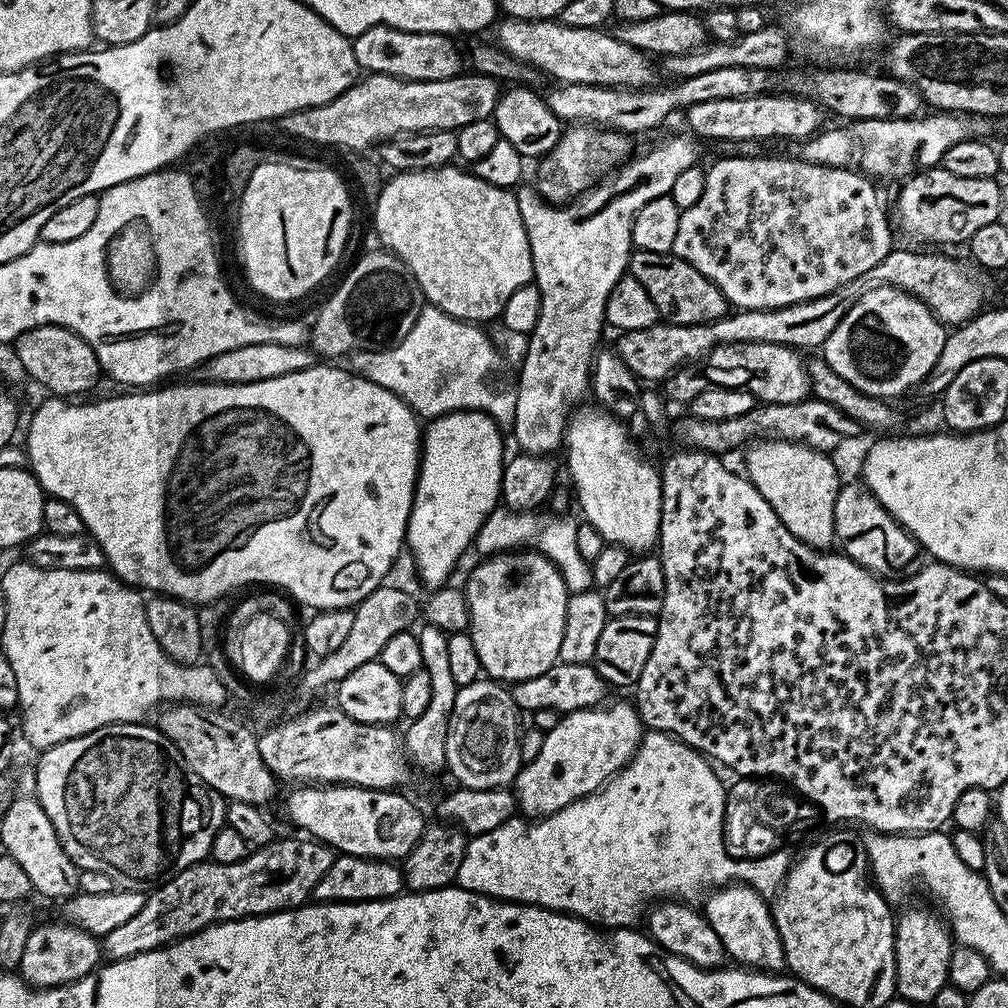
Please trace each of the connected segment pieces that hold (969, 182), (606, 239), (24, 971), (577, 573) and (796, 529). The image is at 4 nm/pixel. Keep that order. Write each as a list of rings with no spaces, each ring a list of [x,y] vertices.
[[[937,166],[935,168],[926,168],[919,172],[913,172],[911,176],[903,181],[904,184],[900,188],[900,197],[896,200],[896,216],[917,236],[920,240],[925,240],[925,245],[934,246],[930,244],[960,244],[963,245],[967,240],[972,237],[978,230],[982,230],[982,226],[990,226],[997,223],[1001,219],[1000,207],[1004,204],[1004,196],[1000,193],[1000,188],[996,185],[997,181],[990,177],[962,177],[961,175],[952,174],[948,170]]]
[[[691,135],[688,136],[676,136],[673,140],[642,153],[641,156],[633,155],[611,174],[593,183],[586,196],[587,199],[604,200],[597,208],[592,200],[578,205],[577,208],[555,208],[555,203],[545,200],[532,186],[521,187],[515,193],[518,210],[522,214],[522,222],[526,226],[530,242],[534,283],[540,291],[540,317],[527,337],[528,349],[525,350],[524,361],[520,364],[520,381],[514,384],[516,405],[510,431],[520,452],[547,456],[556,454],[559,448],[561,451],[566,440],[570,413],[577,407],[575,404],[590,392],[593,357],[600,344],[600,331],[606,328],[606,302],[616,283],[628,272],[628,260],[634,251],[632,231],[636,212],[642,210],[646,202],[669,195],[682,170],[697,167],[699,160],[696,159],[700,156],[701,145]]]
[[[71,922],[63,923],[37,923],[33,927],[30,938],[26,938],[26,950],[22,950],[22,962],[18,975],[20,979],[34,988],[57,988],[63,984],[73,984],[83,976],[97,971],[98,965],[101,963],[101,941]]]
[[[503,506],[496,507],[491,512],[491,514],[487,516],[487,518],[484,520],[482,526],[479,528],[479,533],[478,533],[478,535],[476,535],[476,539],[474,541],[475,552],[477,551],[478,553],[480,553],[478,555],[480,555],[481,557],[487,558],[492,555],[497,555],[501,552],[518,550],[518,549],[521,549],[522,547],[538,551],[538,552],[542,553],[544,556],[548,556],[550,558],[550,560],[552,562],[554,562],[556,568],[559,569],[560,573],[562,574],[563,581],[566,582],[566,586],[567,586],[570,594],[584,593],[584,592],[591,591],[595,587],[595,584],[593,582],[593,572],[592,572],[592,568],[591,568],[591,563],[588,560],[582,558],[582,554],[580,554],[578,551],[578,544],[577,544],[578,522],[575,519],[572,520],[566,516],[552,517],[552,516],[540,516],[540,515],[544,515],[544,514],[539,514],[537,511],[535,511],[535,512],[518,512],[518,511],[514,511],[510,508],[506,508]]]
[[[757,439],[749,443],[746,475],[753,486],[770,502],[774,514],[808,548],[828,550],[836,539],[834,502],[840,493],[842,477],[833,457],[826,452],[791,444],[789,440]]]

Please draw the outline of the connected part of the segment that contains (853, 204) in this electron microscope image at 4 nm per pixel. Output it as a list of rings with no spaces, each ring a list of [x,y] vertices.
[[[731,155],[725,160],[716,160],[712,165],[707,165],[706,190],[702,194],[702,198],[698,198],[698,202],[694,202],[694,206],[681,211],[678,234],[674,237],[671,255],[690,262],[690,266],[694,266],[694,270],[698,270],[698,274],[710,278],[710,282],[714,282],[714,286],[718,286],[718,290],[722,290],[722,294],[728,299],[728,303],[733,309],[781,308],[825,296],[836,292],[846,282],[866,274],[866,270],[878,266],[878,262],[882,262],[882,258],[886,258],[886,254],[893,251],[892,228],[888,225],[884,204],[880,201],[875,186],[872,185],[875,183],[863,172],[851,168],[828,168],[825,164],[811,164],[810,161],[799,158],[790,160],[786,156]]]

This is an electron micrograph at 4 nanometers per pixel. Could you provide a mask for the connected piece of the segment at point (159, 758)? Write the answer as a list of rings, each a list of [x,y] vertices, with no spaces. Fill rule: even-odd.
[[[148,722],[107,724],[85,736],[45,748],[34,765],[35,799],[50,818],[60,845],[77,869],[101,871],[124,890],[144,892],[164,884],[178,869],[209,859],[214,834],[225,827],[226,801],[207,788],[190,770],[186,758]],[[176,820],[180,820],[180,849],[176,852]]]

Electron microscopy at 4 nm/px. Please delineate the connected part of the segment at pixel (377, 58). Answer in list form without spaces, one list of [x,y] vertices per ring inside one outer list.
[[[389,24],[370,26],[370,30],[362,30],[362,34],[351,37],[354,58],[358,66],[374,76],[393,76],[410,82],[446,82],[446,78],[461,75],[466,68],[466,56],[455,44],[451,35],[442,32],[411,32],[401,28],[392,28]]]

